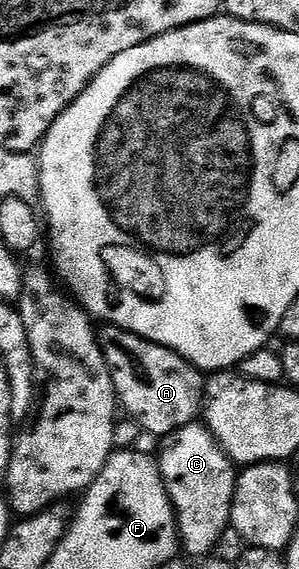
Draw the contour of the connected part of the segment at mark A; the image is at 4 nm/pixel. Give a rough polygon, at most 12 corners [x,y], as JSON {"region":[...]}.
{"region":[[114,326],[97,339],[118,403],[156,438],[196,423],[205,376]]}

